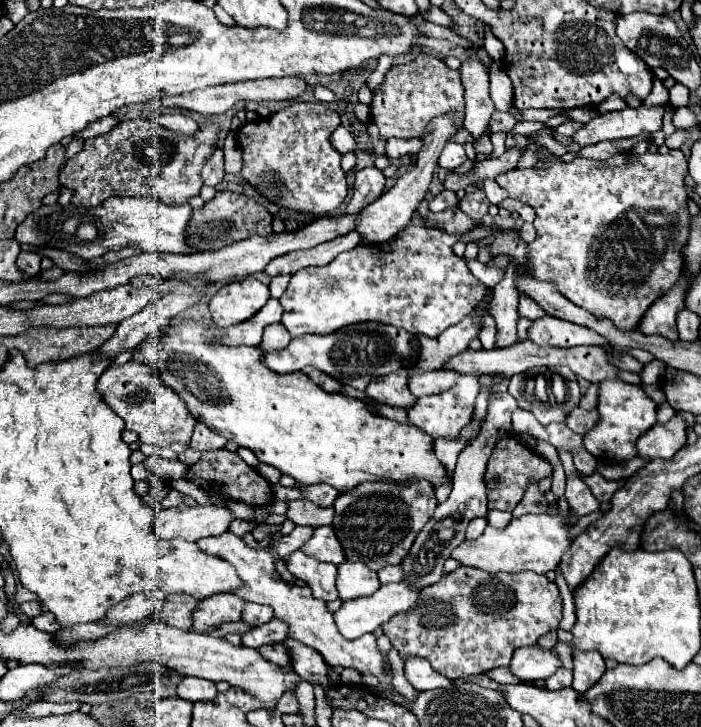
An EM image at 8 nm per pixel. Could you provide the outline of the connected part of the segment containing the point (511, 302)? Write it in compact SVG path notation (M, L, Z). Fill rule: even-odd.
M506 266L504 280L494 288L490 314L496 320L496 348L518 344L516 320L518 320L518 292L514 288L514 266Z

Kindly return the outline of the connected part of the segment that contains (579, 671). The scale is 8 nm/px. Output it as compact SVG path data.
M574 650L574 670L572 672L574 672L572 688L578 694L584 694L606 672L604 658L600 656L600 652L580 652L580 650Z

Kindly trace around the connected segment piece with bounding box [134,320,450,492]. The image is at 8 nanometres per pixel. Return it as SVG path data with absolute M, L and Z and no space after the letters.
M182 320L180 326L168 328L168 334L142 342L134 352L134 362L144 362L158 370L166 386L170 386L188 406L192 416L206 422L208 428L220 430L226 440L234 440L238 446L250 448L260 462L278 468L288 474L300 486L330 484L338 492L352 490L366 480L388 480L404 484L406 480L428 480L432 486L448 484L448 472L434 454L434 440L412 424L400 424L382 416L376 416L368 406L344 392L330 394L310 382L302 372L278 374L262 364L260 348L256 346L222 346L208 344L206 334L210 326L194 320Z

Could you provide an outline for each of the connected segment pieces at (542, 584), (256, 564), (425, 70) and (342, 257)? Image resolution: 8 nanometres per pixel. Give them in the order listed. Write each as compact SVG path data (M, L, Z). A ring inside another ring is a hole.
M458 566L454 572L444 574L440 582L424 588L422 598L418 598L418 606L414 606L414 610L408 610L406 614L396 614L394 618L390 618L390 622L382 624L382 632L390 638L402 660L410 656L420 656L428 660L436 672L448 676L450 680L456 680L472 674L484 674L498 666L508 666L514 650L522 646L532 646L542 634L558 630L560 618L562 598L558 586L546 576L534 572L490 574L478 568Z
M232 532L220 534L220 536L210 536L210 538L202 538L198 542L200 550L210 554L210 556L218 556L226 562L230 562L238 576L242 578L244 586L236 590L236 594L240 598L244 598L246 602L256 602L256 604L266 604L274 610L274 618L282 618L282 622L286 622L290 626L290 634L288 638L294 638L296 642L302 642L304 646L314 648L316 652L320 652L326 660L328 666L342 666L342 668L354 668L362 674L374 674L382 688L386 688L390 694L396 694L394 686L392 686L392 672L384 674L384 664L388 662L378 646L376 646L376 636L374 634L364 634L356 640L346 640L342 638L342 634L338 632L332 612L326 610L326 602L316 600L310 592L308 586L292 586L282 582L276 576L276 558L270 554L270 550L266 548L250 548L242 538L234 536Z
M418 54L416 60L392 66L386 74L384 84L374 94L370 104L372 122L380 130L380 138L422 138L428 132L428 124L438 118L438 114L454 114L454 124L462 130L462 114L464 114L464 88L460 82L460 72L446 66L446 62L432 54ZM414 66L418 66L418 74L414 74Z
M410 224L404 230L400 230L400 234L390 242L382 242L374 246L372 244L356 246L354 250L338 254L326 266L312 266L306 270L298 270L296 274L292 274L288 288L280 298L280 304L284 308L282 324L294 338L304 334L326 336L340 330L342 326L350 326L358 322L392 324L396 328L404 328L408 334L414 334L416 338L420 334L428 338L436 338L446 328L466 318L470 310L482 302L488 290L486 286L482 286L482 282L478 282L470 274L466 260L458 258L452 252L452 246L458 240L462 238L456 238L454 234L446 234L434 228Z

